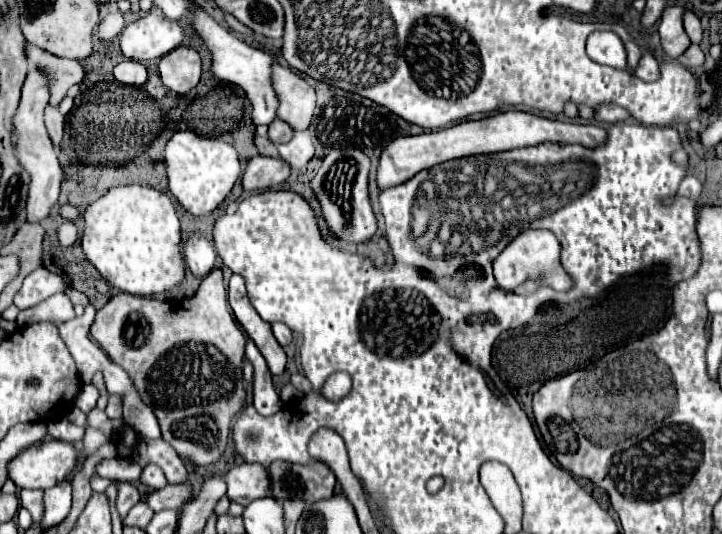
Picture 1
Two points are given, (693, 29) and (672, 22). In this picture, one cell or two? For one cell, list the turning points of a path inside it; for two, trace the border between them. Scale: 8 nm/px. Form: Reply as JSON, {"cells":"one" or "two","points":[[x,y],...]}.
{"cells":"two","points":[[683,8],[684,13],[682,16],[682,20],[684,30],[686,31],[686,34],[688,34],[688,38],[690,38],[691,43]]}

